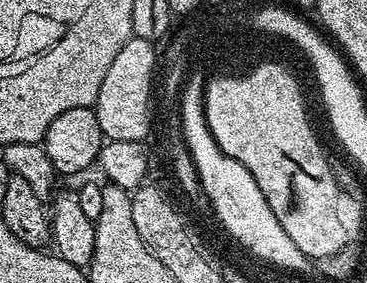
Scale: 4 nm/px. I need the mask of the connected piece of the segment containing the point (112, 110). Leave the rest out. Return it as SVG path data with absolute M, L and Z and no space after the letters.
M131 35L128 43L124 43L124 47L120 47L119 53L116 55L116 60L113 61L108 67L107 73L104 75L104 83L100 83L100 95L94 100L93 110L96 119L100 119L100 131L106 141L119 141L120 139L132 139L133 141L146 141L150 133L150 111L152 115L152 105L150 109L150 84L155 84L156 78L153 75L153 63L156 60L156 49L151 42L140 39L139 37Z

